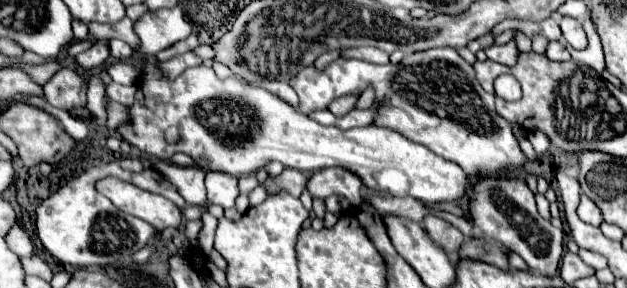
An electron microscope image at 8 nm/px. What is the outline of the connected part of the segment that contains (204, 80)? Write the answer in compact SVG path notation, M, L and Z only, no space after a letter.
M148 64L142 70L142 80L138 84L138 92L134 96L134 104L130 106L132 120L120 128L120 134L126 142L136 146L142 154L170 160L174 152L188 154L196 166L204 170L226 172L232 176L252 174L262 168L270 160L282 162L286 168L296 168L300 172L316 172L332 166L340 166L352 174L356 174L366 188L376 192L384 192L390 196L412 196L426 204L442 204L442 202L460 202L466 200L470 194L470 178L464 174L460 166L448 162L446 158L428 152L426 146L404 138L400 132L384 126L364 126L364 128L350 128L340 130L336 126L322 126L310 120L306 114L270 94L264 88L250 86L236 78L220 80L216 78L214 70L208 66L196 66L182 72L176 80L168 82L162 80L162 74L156 70L154 64Z

